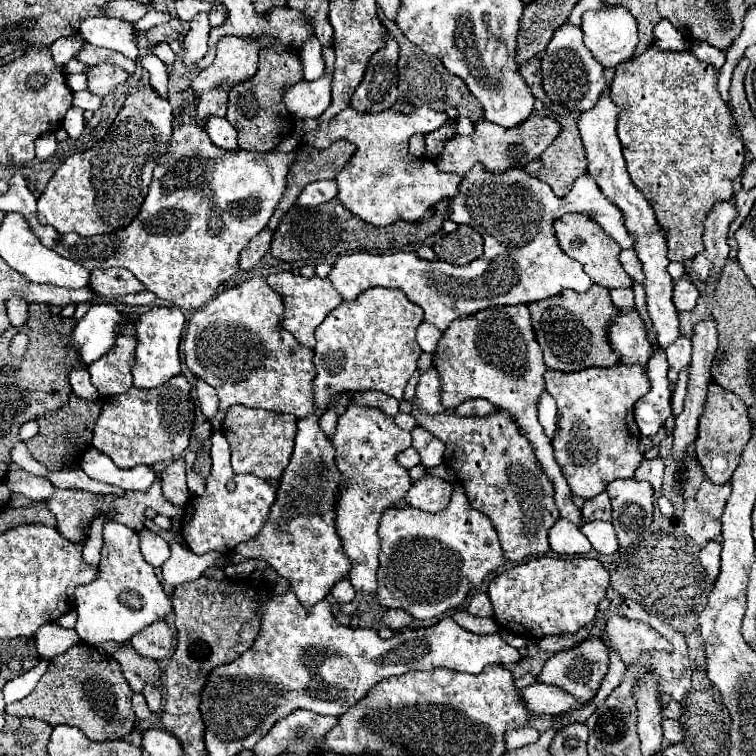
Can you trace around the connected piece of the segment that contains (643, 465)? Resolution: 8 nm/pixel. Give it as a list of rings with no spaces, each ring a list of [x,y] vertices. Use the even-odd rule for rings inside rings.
[[[656,456],[652,460],[644,458],[640,462],[640,466],[636,468],[634,478],[636,480],[646,480],[646,482],[652,484],[654,490],[660,490],[660,486],[662,486],[662,474],[664,474],[664,458]]]

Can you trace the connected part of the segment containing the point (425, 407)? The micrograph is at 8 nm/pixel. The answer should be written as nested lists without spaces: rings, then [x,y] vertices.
[[[434,368],[420,376],[412,406],[424,414],[444,412],[444,408],[440,406],[440,380],[438,380],[438,374]]]

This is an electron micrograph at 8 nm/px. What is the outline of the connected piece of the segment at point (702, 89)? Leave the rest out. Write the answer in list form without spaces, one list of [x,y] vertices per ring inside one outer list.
[[[648,46],[644,54],[614,68],[610,98],[620,108],[618,138],[632,182],[652,204],[664,226],[678,230],[672,236],[680,238],[680,262],[692,260],[704,250],[704,220],[712,206],[734,198],[732,182],[742,174],[746,154],[740,136],[734,132],[728,104],[718,94],[718,76],[714,68],[700,62],[692,52],[664,52],[656,46]]]

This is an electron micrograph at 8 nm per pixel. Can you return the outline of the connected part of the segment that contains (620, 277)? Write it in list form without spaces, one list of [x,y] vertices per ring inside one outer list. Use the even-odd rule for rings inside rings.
[[[564,214],[562,218],[558,218],[554,222],[554,230],[556,230],[556,238],[560,248],[574,260],[578,260],[584,266],[584,272],[592,278],[594,284],[600,284],[604,288],[632,288],[632,278],[628,278],[628,274],[622,268],[622,262],[618,258],[620,254],[620,246],[588,216],[584,214]]]

